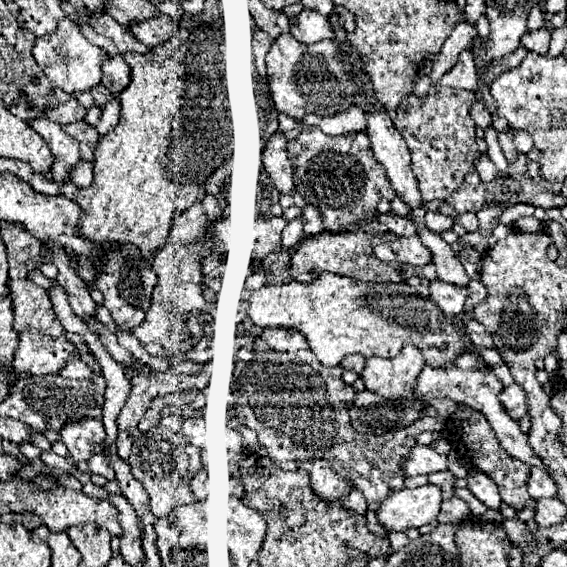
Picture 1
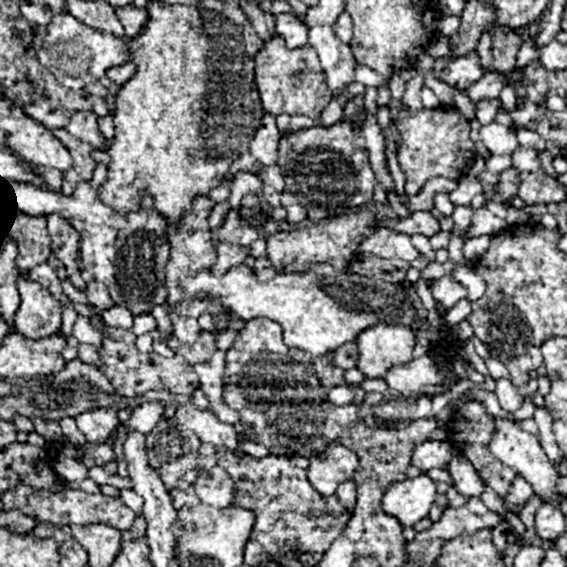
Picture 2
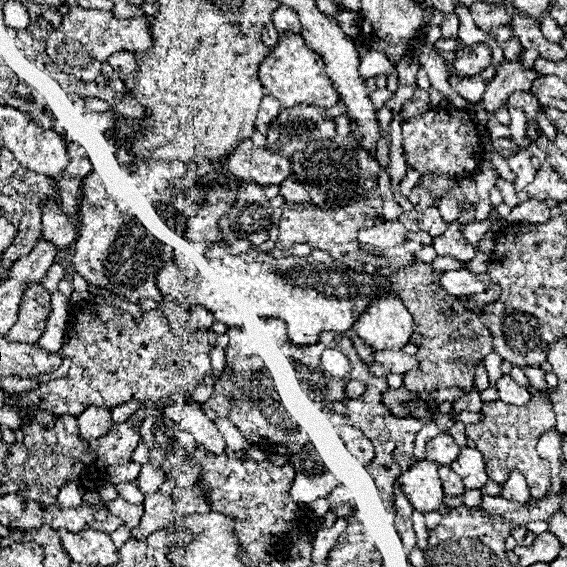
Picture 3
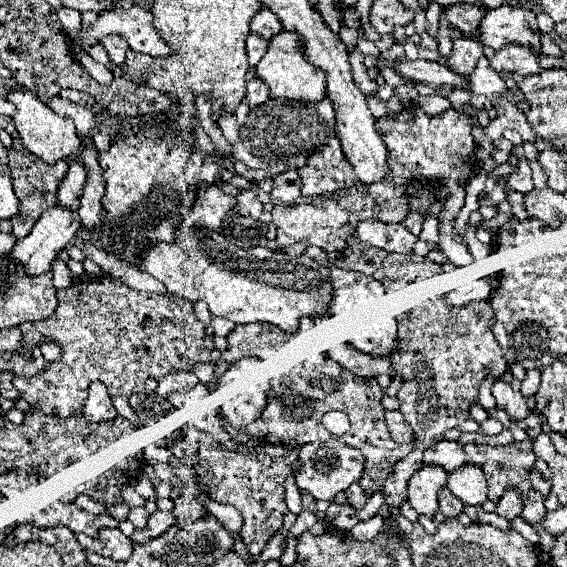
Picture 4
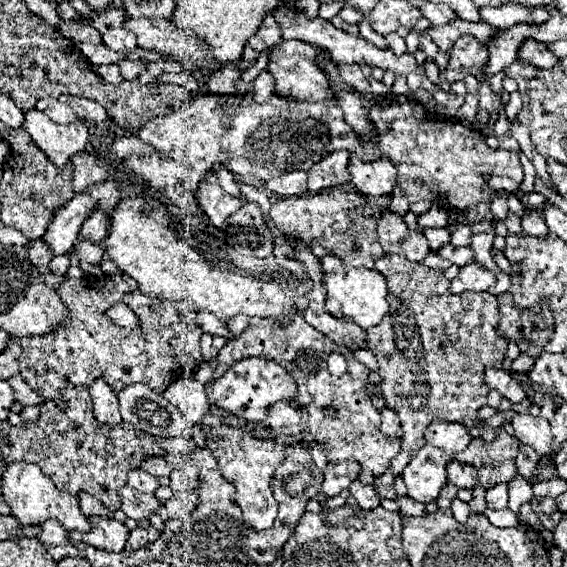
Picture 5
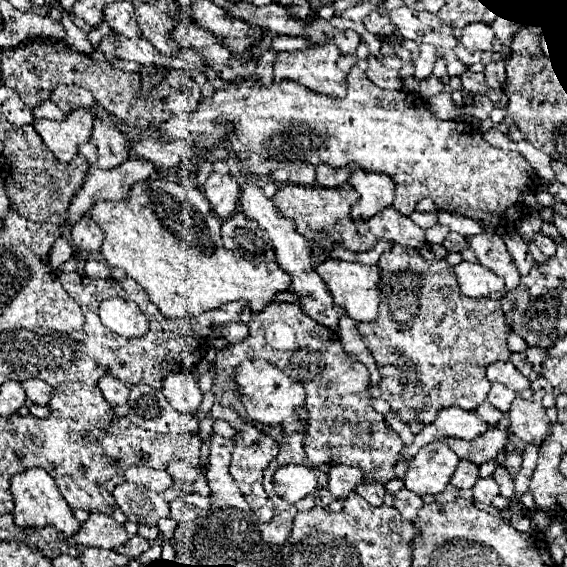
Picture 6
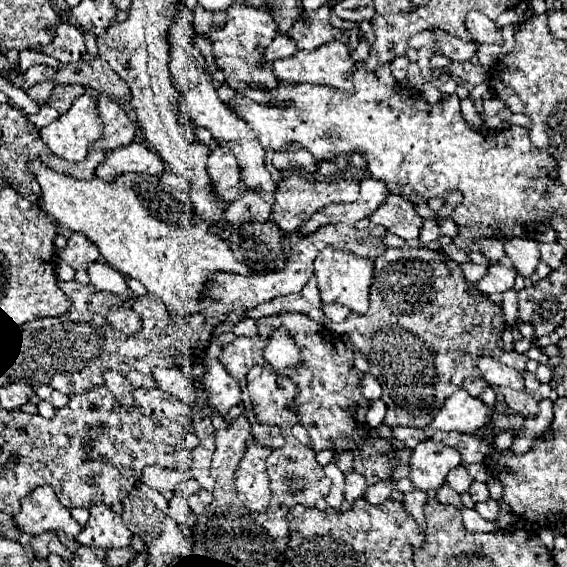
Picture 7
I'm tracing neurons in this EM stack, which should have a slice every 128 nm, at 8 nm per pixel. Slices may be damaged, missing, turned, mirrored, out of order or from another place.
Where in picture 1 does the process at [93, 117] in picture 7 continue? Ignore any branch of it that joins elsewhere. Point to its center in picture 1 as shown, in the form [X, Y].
[2, 136]

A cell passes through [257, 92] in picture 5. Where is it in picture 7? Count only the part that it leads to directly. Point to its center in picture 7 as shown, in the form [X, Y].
[283, 47]

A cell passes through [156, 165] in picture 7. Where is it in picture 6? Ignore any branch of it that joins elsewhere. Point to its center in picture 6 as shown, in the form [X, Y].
[114, 183]

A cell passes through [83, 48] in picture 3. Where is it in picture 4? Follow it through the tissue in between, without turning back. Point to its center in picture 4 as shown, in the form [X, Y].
[135, 26]

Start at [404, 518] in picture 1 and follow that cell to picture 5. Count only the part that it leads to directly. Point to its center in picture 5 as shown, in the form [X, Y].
[426, 474]

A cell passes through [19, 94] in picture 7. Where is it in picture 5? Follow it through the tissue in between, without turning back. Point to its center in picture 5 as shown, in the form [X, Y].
[1, 105]

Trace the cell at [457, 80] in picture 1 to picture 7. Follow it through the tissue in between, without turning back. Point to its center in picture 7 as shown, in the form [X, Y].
[484, 30]

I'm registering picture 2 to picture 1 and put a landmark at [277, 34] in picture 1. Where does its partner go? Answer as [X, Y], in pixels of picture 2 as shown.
[267, 34]

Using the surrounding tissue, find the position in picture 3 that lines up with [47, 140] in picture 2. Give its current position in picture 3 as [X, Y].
[39, 146]

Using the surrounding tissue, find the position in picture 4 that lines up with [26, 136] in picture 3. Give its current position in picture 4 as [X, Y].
[30, 122]

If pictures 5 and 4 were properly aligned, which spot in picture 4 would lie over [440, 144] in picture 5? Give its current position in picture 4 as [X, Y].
[438, 139]

